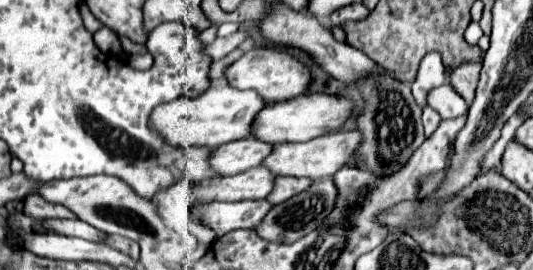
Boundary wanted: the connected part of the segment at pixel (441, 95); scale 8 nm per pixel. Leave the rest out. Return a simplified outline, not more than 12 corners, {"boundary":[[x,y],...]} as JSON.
{"boundary":[[449,82],[427,94],[427,106],[441,118],[469,108]]}

